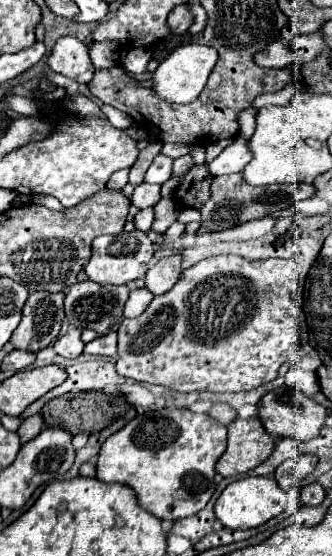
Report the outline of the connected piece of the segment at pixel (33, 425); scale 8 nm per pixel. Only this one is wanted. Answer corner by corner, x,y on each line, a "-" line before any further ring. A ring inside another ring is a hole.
41,413
27,417
27,419
21,423
19,431
17,431
17,435
21,437
21,443
27,443
27,441
31,441
35,435
39,435
39,431
43,429
43,425
45,425
45,421
43,421
43,415
41,415

